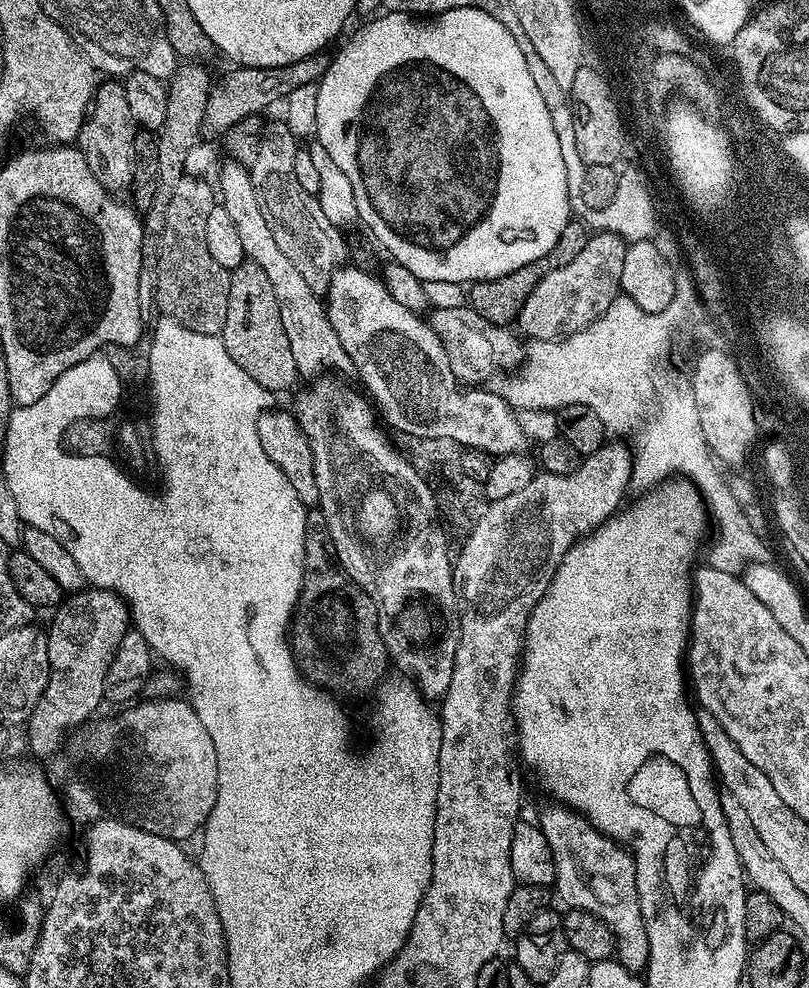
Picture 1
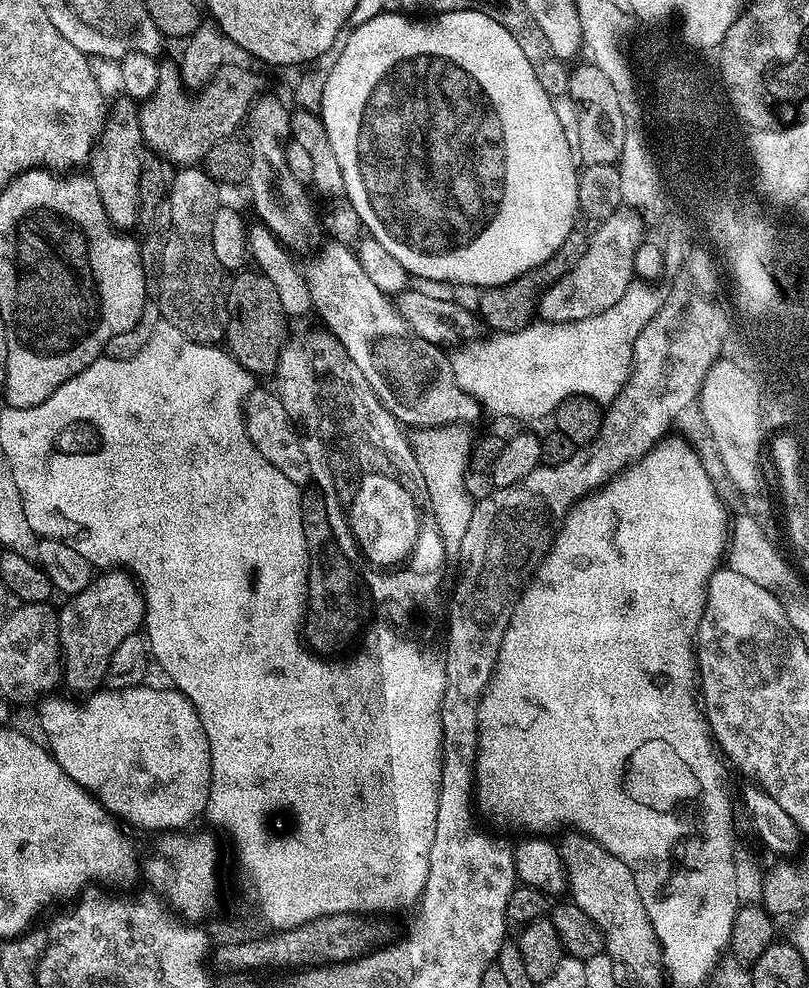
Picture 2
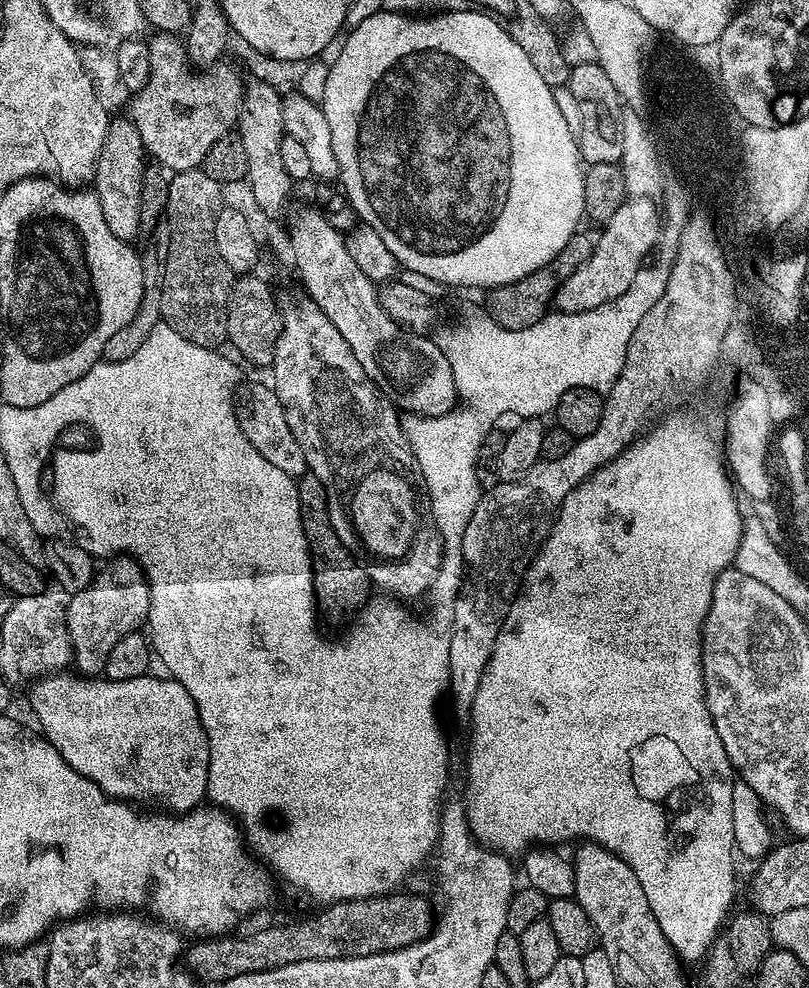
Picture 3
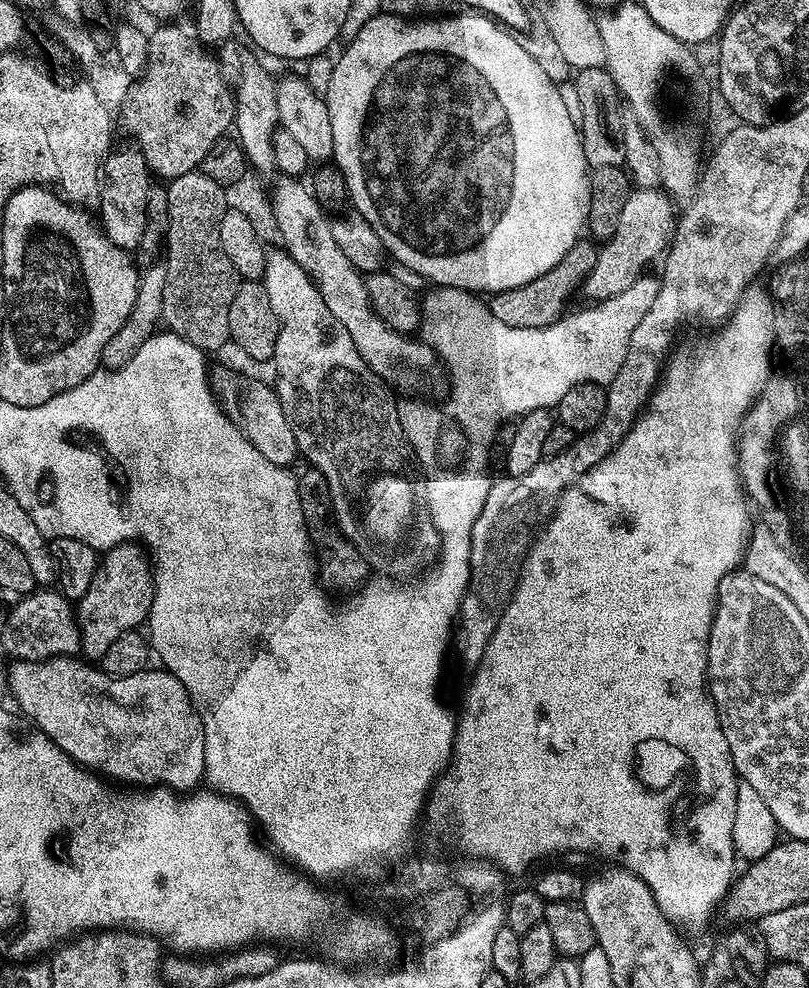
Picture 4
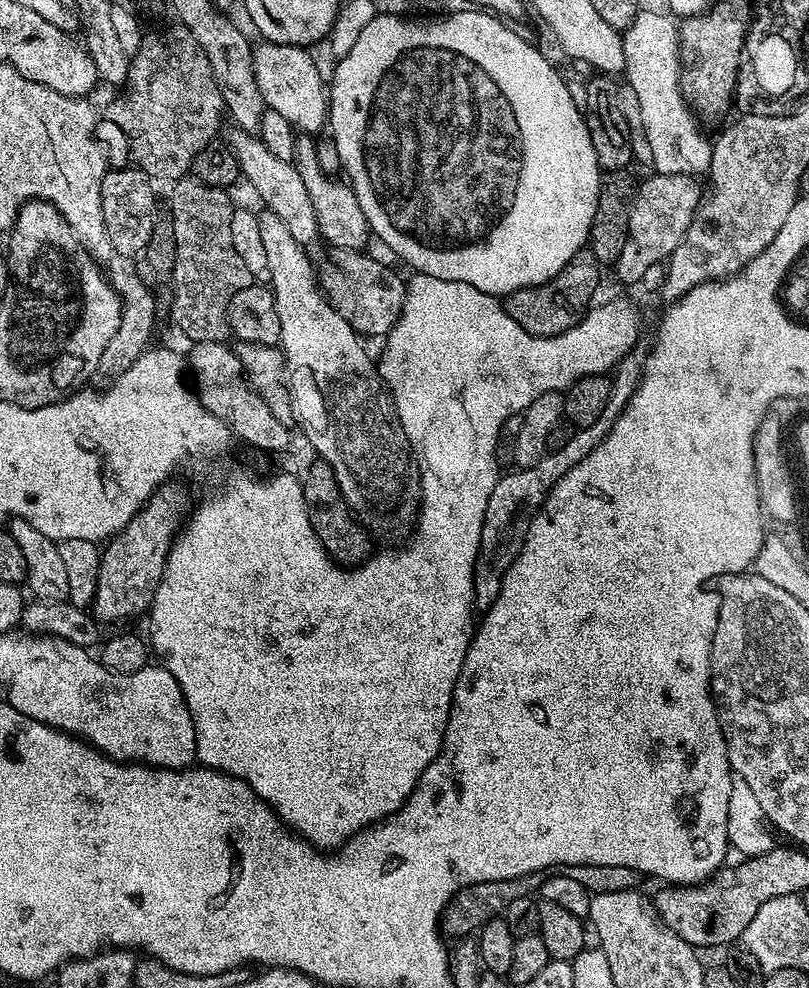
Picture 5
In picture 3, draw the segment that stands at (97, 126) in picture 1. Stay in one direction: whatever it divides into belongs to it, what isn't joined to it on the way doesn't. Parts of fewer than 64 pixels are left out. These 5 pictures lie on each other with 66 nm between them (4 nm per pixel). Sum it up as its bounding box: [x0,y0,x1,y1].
[94,118,146,242]

